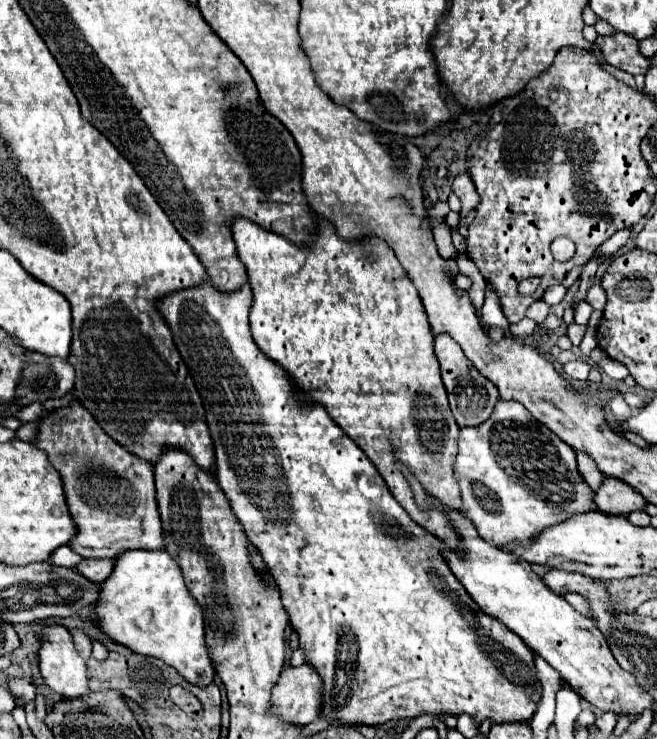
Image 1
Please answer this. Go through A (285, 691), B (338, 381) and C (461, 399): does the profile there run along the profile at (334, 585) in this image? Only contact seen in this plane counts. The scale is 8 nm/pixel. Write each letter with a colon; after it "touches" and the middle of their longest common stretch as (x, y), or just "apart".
A: touches (320, 685)
B: touches (335, 423)
C: apart

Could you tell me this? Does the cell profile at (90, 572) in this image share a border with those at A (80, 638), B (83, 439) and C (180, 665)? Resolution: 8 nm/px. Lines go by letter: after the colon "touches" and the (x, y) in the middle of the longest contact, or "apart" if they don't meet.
A: apart
B: touches (99, 558)
C: touches (109, 574)

